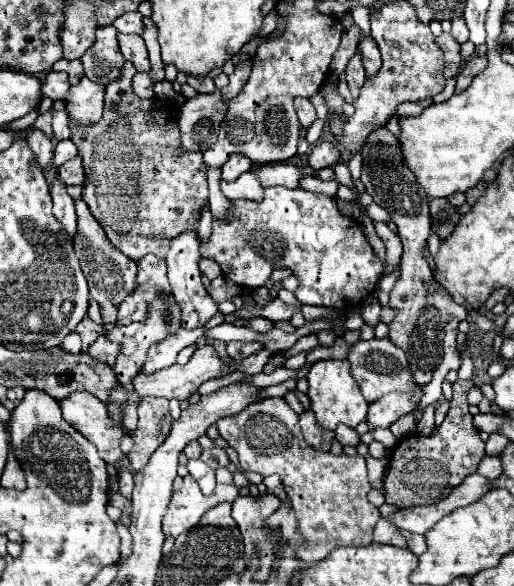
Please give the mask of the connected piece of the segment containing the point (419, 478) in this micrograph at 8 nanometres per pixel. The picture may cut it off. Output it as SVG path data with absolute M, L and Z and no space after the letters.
M458 380L452 396L452 406L444 422L436 428L432 436L408 436L390 454L390 468L384 478L386 502L396 508L412 508L440 502L450 494L450 490L464 482L466 476L476 472L480 460L486 456L484 442L472 424L472 414L468 412L466 392L474 386L472 380Z

